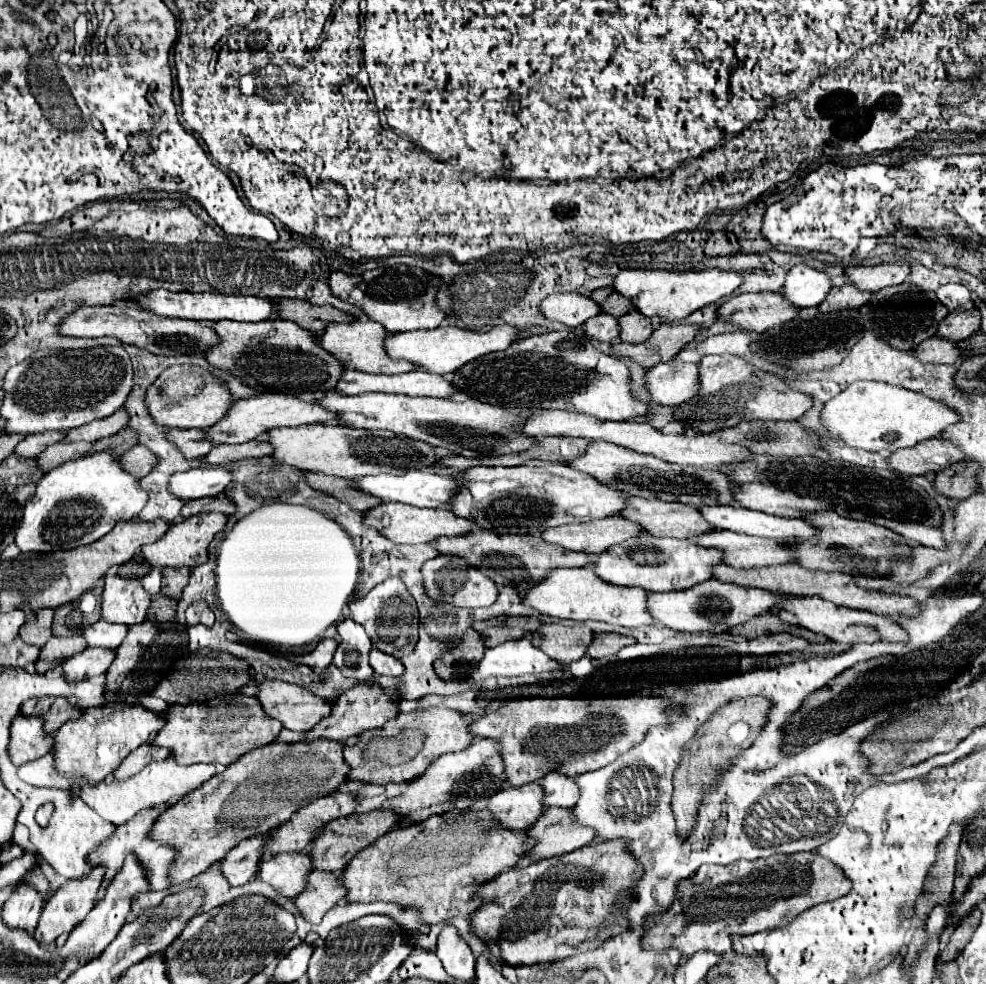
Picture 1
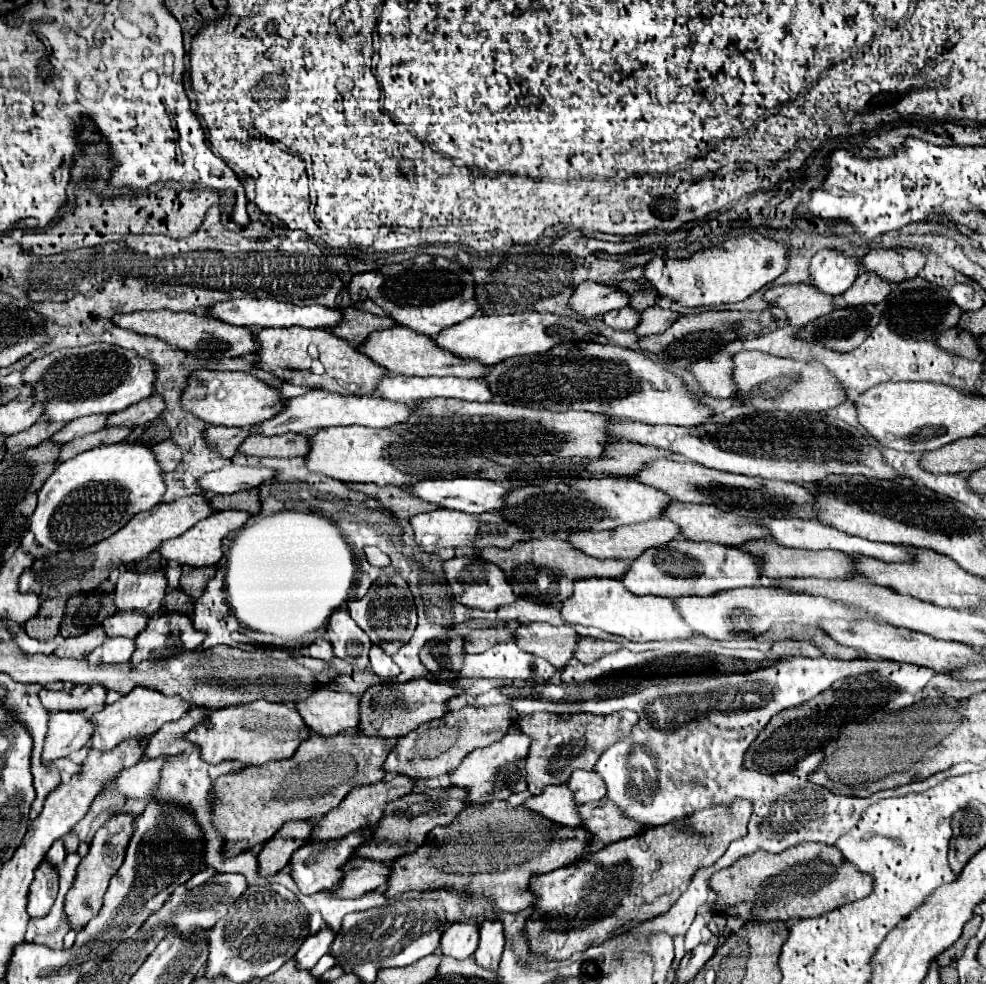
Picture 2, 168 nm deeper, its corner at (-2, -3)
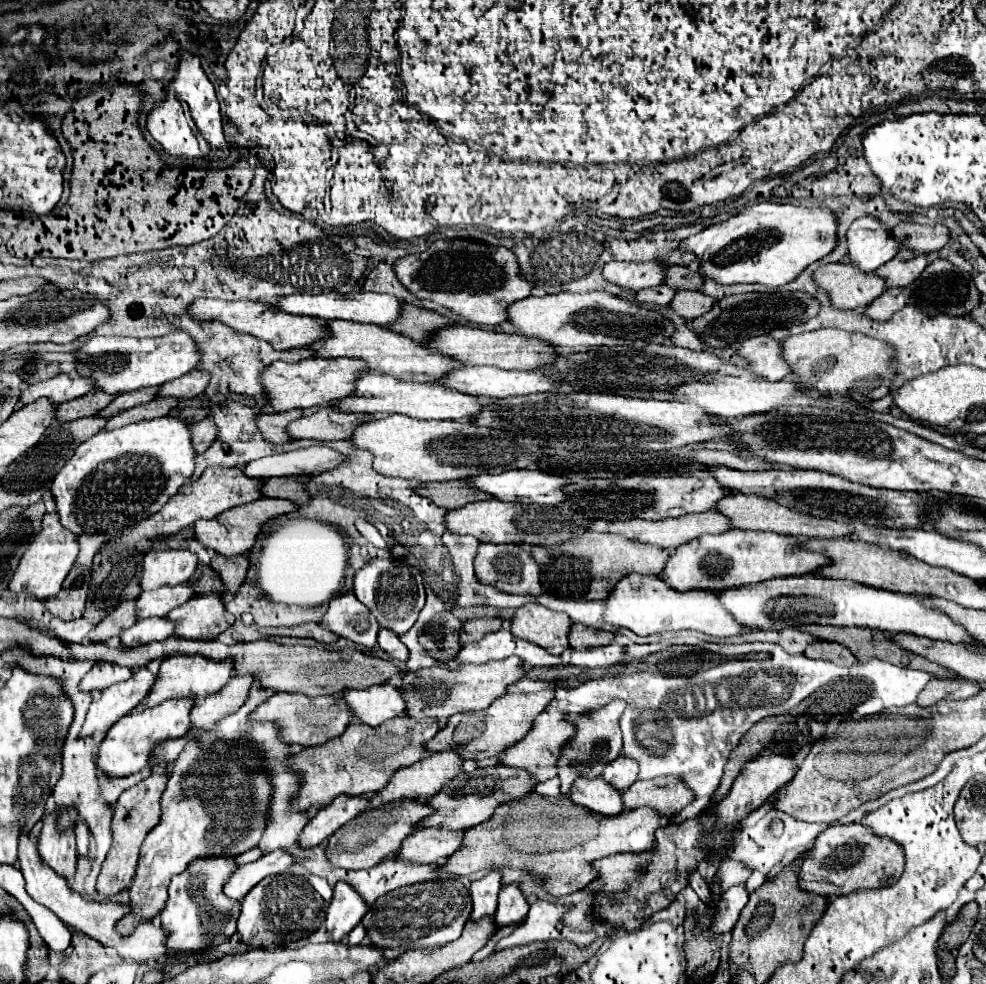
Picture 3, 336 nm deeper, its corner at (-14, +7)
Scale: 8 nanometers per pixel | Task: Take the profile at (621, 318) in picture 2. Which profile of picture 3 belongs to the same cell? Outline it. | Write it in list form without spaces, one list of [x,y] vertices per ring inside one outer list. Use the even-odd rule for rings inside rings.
[[[654,286],[654,288],[648,288],[648,290],[640,290],[636,292],[636,300],[638,302],[652,302],[652,304],[662,304],[662,306],[668,306],[674,298],[676,290],[672,290],[672,286]]]

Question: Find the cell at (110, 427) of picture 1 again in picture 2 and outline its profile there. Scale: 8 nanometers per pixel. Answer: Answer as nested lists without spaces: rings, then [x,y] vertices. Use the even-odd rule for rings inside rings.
[[[150,396],[138,404],[128,406],[126,410],[120,410],[106,420],[106,428],[122,426],[122,428],[136,428],[144,426],[146,422],[158,418],[158,414],[164,410],[164,400],[160,396]]]

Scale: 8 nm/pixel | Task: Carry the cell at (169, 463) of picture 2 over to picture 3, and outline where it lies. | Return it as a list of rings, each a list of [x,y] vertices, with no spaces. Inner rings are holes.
[[[204,418],[196,424],[192,424],[192,442],[194,442],[194,448],[198,450],[198,454],[206,452],[216,438],[218,438],[218,430],[216,430],[212,418]]]

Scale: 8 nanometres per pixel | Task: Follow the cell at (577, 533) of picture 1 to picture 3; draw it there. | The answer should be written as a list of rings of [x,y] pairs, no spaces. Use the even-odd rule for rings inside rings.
[[[710,510],[710,512],[700,512],[700,514],[686,514],[686,516],[680,516],[680,518],[666,518],[666,520],[656,520],[656,522],[650,522],[650,520],[626,520],[626,522],[614,522],[610,524],[610,532],[616,532],[616,534],[624,534],[628,536],[630,540],[636,540],[636,542],[648,542],[648,544],[658,544],[662,548],[668,548],[668,550],[676,550],[678,546],[694,540],[694,538],[700,538],[704,534],[720,534],[724,530],[730,530],[730,520],[716,512],[716,510]]]

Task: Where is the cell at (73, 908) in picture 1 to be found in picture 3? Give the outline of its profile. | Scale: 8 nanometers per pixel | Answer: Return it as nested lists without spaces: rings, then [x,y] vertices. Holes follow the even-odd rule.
[[[160,762],[152,768],[152,774],[146,780],[128,788],[118,798],[118,804],[114,810],[114,820],[112,820],[112,832],[114,832],[112,850],[108,852],[108,856],[102,864],[102,872],[100,872],[98,884],[96,884],[96,888],[102,896],[112,898],[132,882],[132,878],[136,874],[140,846],[142,846],[144,838],[148,836],[148,830],[152,830],[156,826],[156,822],[160,822],[160,814],[162,814],[160,798],[162,798],[162,792],[166,790],[166,780],[168,780],[168,770],[166,770],[166,764]]]

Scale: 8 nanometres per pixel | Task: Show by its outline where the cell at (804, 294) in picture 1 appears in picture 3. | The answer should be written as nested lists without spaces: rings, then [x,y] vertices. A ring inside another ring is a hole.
[[[874,216],[858,218],[848,230],[848,258],[864,272],[878,270],[898,250],[900,244],[892,238],[890,228]]]

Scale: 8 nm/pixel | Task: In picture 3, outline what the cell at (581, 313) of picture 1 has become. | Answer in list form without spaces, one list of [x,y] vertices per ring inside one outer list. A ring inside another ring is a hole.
[[[648,260],[648,262],[608,262],[604,266],[606,280],[628,288],[628,290],[644,290],[652,286],[664,284],[664,266],[662,260]]]

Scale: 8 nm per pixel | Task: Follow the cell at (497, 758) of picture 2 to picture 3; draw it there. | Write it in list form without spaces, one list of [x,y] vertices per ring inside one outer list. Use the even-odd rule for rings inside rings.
[[[548,708],[536,718],[534,728],[528,732],[528,736],[504,752],[502,764],[514,766],[520,770],[528,770],[536,782],[556,778],[558,776],[556,762],[560,758],[560,750],[568,742],[568,738],[572,738],[572,734],[576,734],[576,724],[566,718],[566,712],[556,710],[556,708]]]

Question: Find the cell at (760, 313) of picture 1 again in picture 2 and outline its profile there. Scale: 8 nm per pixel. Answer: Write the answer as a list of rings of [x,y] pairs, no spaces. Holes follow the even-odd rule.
[[[810,284],[774,286],[764,292],[764,300],[774,308],[786,310],[786,322],[790,326],[804,326],[834,310],[832,296],[818,292]]]

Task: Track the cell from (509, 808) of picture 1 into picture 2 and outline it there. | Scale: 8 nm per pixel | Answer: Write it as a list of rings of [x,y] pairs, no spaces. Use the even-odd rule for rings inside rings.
[[[548,786],[540,796],[530,796],[524,806],[560,826],[572,828],[580,824],[580,816],[576,814],[578,806],[572,802],[572,792],[566,786]]]

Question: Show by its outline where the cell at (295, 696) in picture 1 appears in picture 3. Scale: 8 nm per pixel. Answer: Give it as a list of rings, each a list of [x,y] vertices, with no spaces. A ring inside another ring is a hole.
[[[390,684],[364,690],[344,690],[344,698],[354,710],[356,720],[368,726],[380,726],[390,718],[406,714],[406,702],[400,690]]]

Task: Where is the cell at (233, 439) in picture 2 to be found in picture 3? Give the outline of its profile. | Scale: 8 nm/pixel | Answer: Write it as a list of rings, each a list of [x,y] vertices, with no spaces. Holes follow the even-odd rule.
[[[286,410],[286,412],[272,412],[272,414],[260,414],[256,418],[258,428],[262,430],[264,438],[272,444],[286,444],[290,442],[290,434],[288,434],[288,424],[294,422],[296,418],[304,416],[302,410]]]

